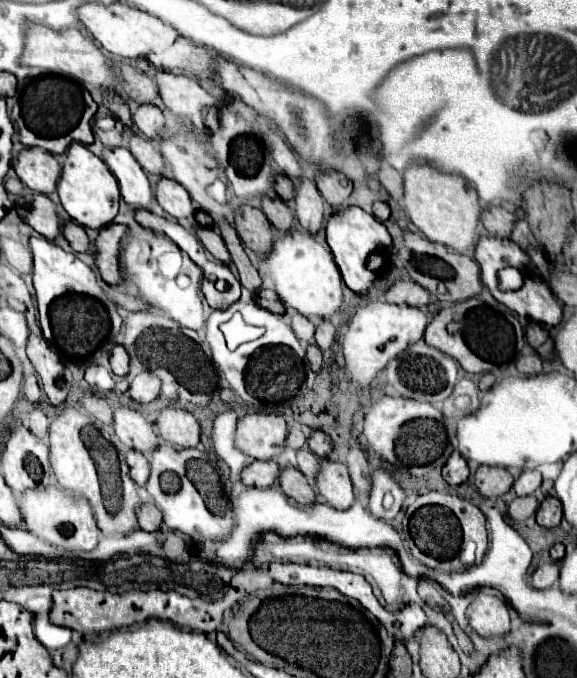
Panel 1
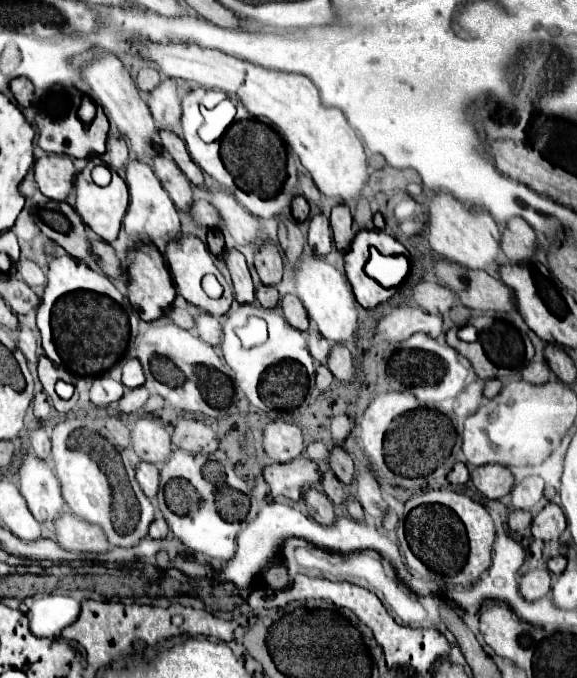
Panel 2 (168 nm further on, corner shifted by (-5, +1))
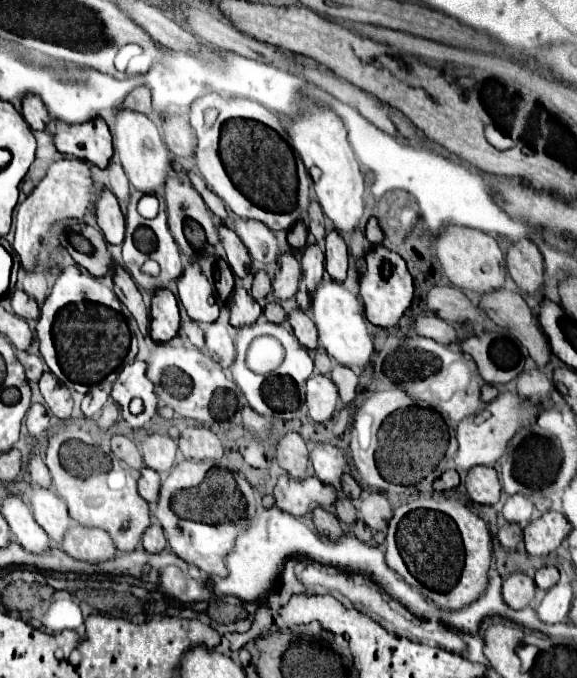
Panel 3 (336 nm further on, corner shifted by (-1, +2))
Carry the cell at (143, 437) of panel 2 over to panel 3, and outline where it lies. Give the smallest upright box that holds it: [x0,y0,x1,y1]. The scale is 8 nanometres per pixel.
[141,433,177,471]

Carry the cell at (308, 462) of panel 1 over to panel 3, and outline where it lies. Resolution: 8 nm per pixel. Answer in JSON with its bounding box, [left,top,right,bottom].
[335,497,357,525]

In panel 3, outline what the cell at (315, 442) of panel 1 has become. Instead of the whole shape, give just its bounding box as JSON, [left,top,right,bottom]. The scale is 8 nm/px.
[341,473,359,499]

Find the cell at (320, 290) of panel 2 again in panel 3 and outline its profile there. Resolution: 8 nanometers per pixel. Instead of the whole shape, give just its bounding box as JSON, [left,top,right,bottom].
[311,273,373,369]

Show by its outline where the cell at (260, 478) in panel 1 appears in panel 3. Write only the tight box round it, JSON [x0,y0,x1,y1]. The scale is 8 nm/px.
[275,473,337,517]

